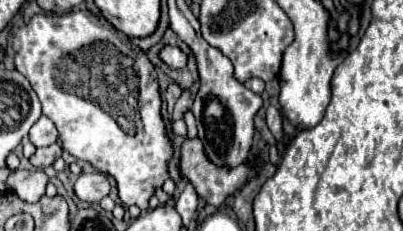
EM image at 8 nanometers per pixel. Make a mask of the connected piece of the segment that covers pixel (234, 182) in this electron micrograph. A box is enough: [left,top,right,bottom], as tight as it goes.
[181,139,257,207]

